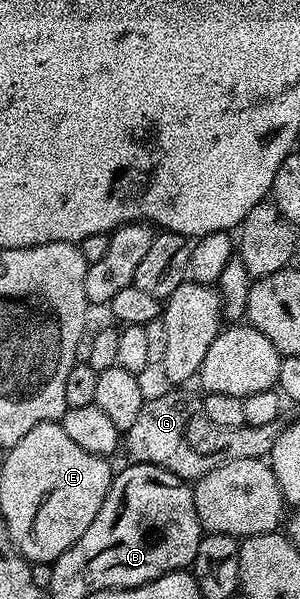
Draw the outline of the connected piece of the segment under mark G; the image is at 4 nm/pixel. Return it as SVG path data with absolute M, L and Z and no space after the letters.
M177 388L159 399L146 401L139 416L135 419L135 424L131 424L131 428L124 431L123 450L130 454L133 462L155 464L180 478L196 480L207 476L207 472L211 472L211 468L219 468L219 464L231 464L231 460L268 459L270 452L275 448L275 440L279 440L282 429L280 421L239 427L223 427L215 424L207 416L202 399L196 393L188 393L184 389Z

